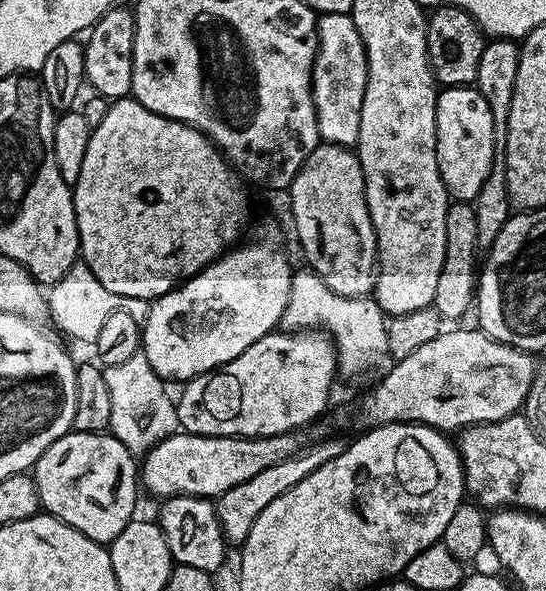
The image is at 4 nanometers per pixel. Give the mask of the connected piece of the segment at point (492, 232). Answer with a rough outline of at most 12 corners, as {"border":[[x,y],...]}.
{"border":[[490,39],[476,87],[492,111],[492,167],[476,211],[488,251],[512,215],[508,111],[520,45]]}

